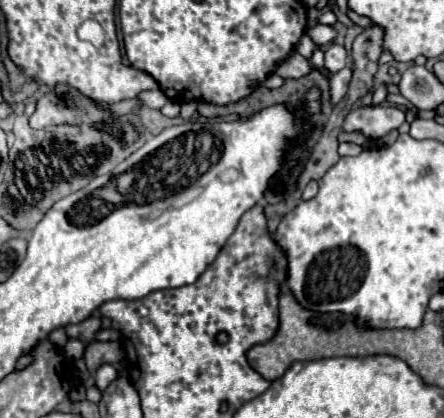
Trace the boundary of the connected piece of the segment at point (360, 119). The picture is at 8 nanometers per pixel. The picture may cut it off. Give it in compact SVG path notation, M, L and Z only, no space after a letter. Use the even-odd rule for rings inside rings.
M361 106L343 120L345 132L363 132L369 138L381 138L405 122L405 112L395 106Z

